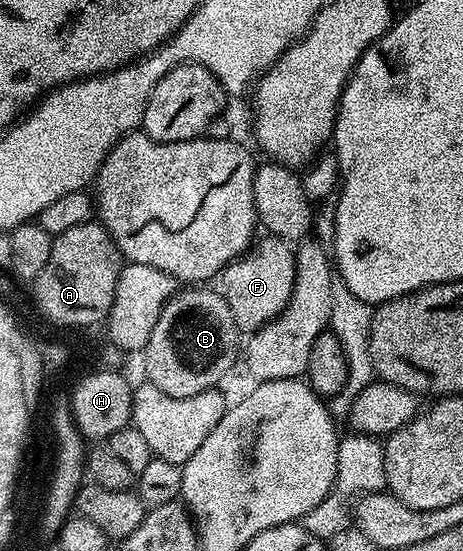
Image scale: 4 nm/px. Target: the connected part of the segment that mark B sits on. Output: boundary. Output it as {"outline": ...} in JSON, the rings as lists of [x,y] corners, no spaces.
{"outline":[[[189,285],[184,289],[178,290],[165,303],[165,307],[159,313],[159,321],[155,321],[155,329],[151,329],[151,337],[147,341],[147,345],[143,348],[143,356],[145,355],[145,376],[148,382],[154,383],[159,389],[163,389],[163,393],[171,393],[171,397],[195,397],[195,393],[203,393],[204,391],[212,391],[218,386],[217,383],[229,370],[233,367],[233,362],[238,362],[239,359],[239,345],[237,349],[237,338],[239,332],[235,325],[235,317],[231,317],[231,309],[227,305],[227,301],[221,295],[220,290],[213,291],[209,285]]]}

